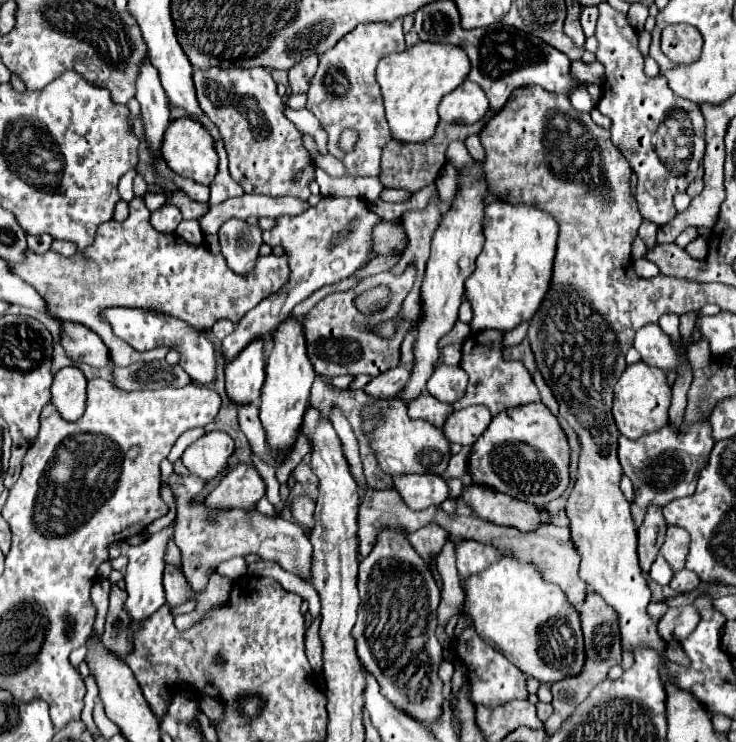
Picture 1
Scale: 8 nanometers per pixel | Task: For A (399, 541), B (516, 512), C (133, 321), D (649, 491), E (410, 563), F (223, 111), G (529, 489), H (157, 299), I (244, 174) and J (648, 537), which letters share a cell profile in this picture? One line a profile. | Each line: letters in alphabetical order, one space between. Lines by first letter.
A E
B
C
D
F I
G
H
J

